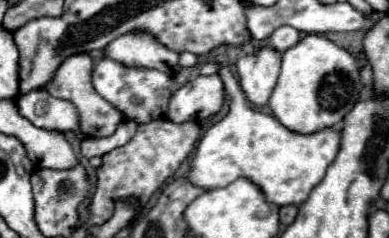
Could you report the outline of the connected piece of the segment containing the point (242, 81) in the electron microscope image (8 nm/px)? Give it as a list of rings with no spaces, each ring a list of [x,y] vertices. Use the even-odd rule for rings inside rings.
[[[263,47],[255,55],[247,55],[237,61],[239,85],[251,105],[263,107],[269,103],[271,91],[275,89],[279,77],[279,69],[281,53],[269,47]]]

